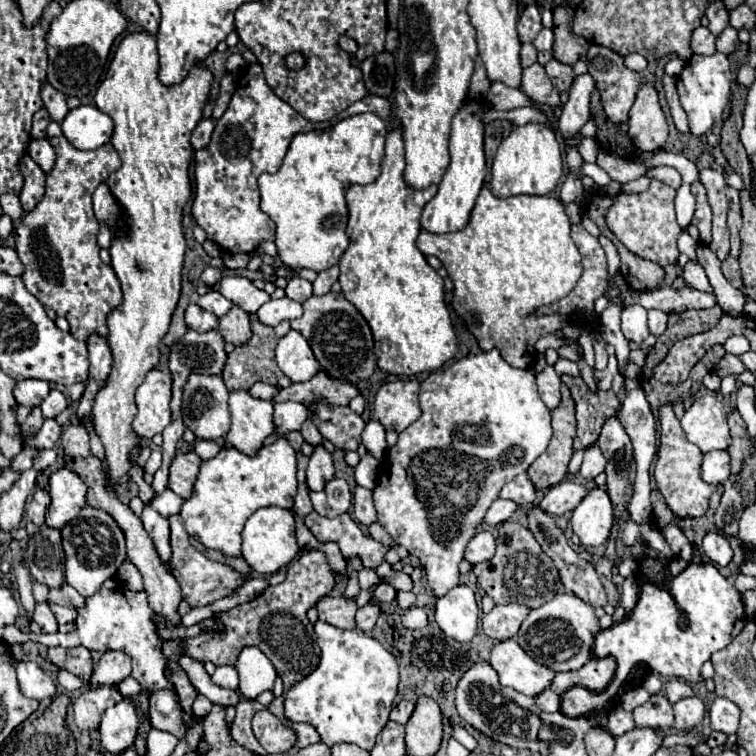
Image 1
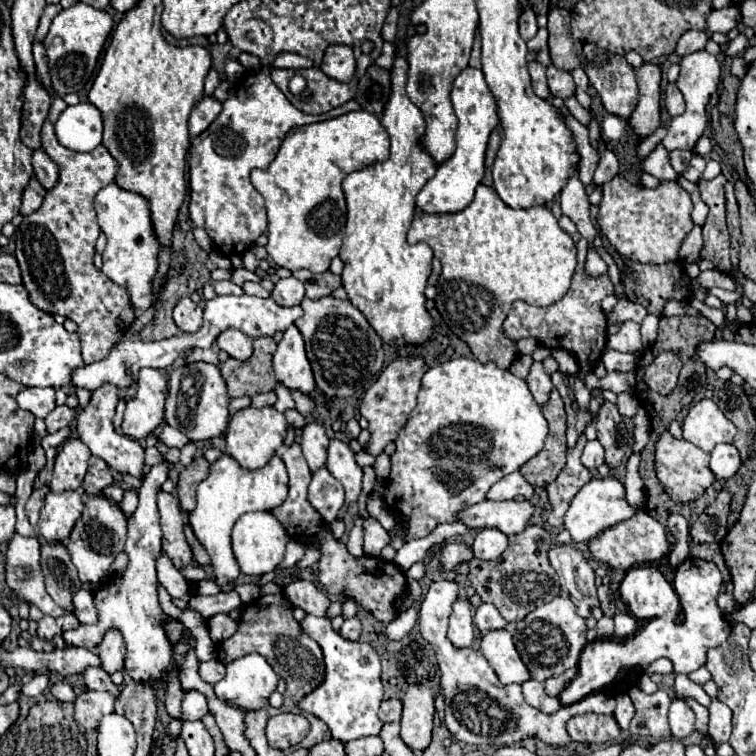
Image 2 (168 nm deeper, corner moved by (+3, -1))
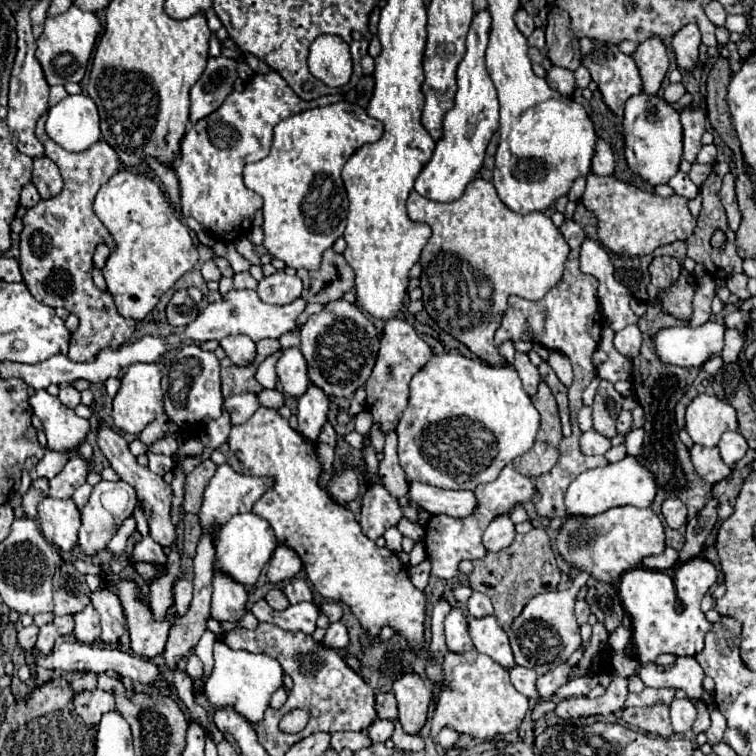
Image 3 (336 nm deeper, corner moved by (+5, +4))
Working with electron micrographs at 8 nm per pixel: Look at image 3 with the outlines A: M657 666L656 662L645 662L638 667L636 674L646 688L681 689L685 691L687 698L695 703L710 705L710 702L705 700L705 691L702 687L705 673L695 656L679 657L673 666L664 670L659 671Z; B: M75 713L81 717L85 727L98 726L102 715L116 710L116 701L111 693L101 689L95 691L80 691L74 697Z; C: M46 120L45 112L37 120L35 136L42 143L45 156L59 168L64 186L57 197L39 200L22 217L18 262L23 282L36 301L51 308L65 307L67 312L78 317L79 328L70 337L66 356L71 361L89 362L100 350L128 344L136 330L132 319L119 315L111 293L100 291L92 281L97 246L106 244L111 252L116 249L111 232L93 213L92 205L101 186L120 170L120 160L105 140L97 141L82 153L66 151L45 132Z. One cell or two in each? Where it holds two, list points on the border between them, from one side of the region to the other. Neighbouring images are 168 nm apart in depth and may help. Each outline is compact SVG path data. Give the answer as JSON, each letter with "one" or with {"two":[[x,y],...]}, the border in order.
{"A":"one","B":"one","C":"one"}

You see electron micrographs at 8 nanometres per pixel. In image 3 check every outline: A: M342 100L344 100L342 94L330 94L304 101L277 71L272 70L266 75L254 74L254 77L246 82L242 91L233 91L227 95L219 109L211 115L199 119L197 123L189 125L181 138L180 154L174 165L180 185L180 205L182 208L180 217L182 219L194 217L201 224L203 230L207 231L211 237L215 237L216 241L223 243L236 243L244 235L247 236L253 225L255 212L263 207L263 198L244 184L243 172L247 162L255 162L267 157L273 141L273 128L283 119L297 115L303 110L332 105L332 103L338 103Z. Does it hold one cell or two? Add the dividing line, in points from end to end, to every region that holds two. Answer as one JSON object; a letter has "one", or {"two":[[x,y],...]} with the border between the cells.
{"A":"one"}

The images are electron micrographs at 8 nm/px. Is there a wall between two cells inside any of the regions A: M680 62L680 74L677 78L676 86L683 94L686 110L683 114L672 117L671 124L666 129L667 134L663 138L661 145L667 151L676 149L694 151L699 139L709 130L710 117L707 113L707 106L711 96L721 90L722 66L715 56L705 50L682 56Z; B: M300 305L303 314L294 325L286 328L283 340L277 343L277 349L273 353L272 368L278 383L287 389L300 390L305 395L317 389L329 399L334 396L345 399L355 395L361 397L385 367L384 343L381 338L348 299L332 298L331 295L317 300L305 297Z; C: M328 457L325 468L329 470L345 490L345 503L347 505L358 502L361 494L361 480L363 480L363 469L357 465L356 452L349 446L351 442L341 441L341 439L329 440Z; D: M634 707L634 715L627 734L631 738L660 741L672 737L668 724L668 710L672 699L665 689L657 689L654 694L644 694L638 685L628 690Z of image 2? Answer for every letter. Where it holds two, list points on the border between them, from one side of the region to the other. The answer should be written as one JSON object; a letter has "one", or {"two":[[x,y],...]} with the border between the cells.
{"A":"one","B":{"two":[[294,324],[302,336],[305,354],[310,363],[316,388]]},"C":"one","D":"one"}

